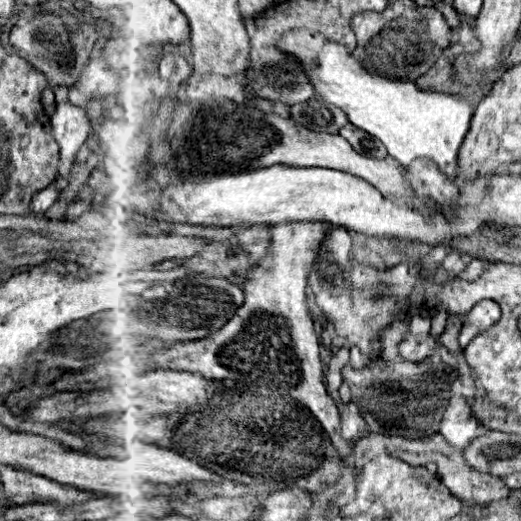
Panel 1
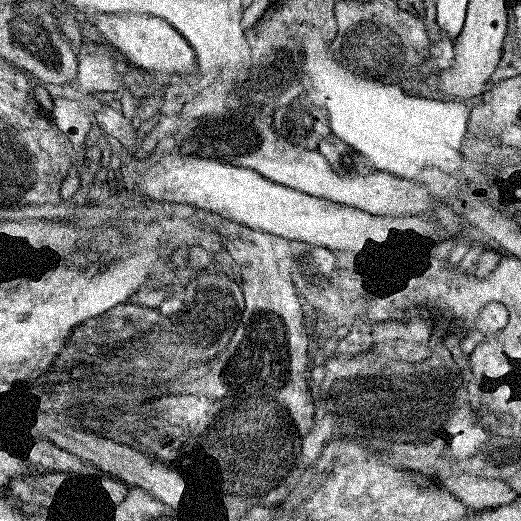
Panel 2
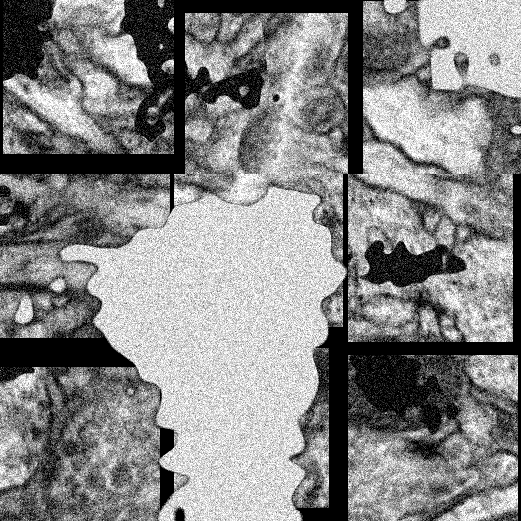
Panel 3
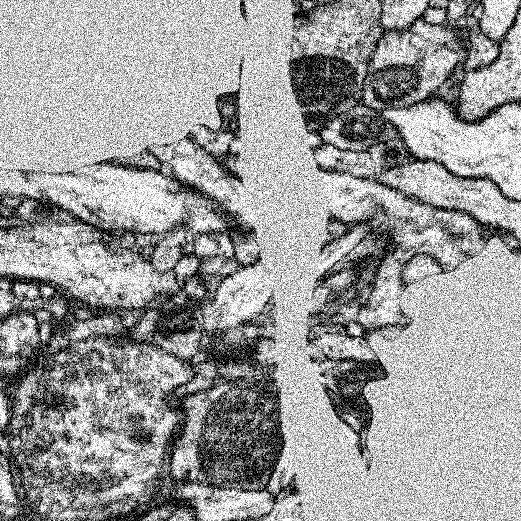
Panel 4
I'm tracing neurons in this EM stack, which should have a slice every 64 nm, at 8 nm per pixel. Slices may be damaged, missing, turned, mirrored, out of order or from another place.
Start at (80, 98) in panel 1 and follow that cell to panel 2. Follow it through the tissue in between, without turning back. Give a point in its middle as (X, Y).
(99, 75)

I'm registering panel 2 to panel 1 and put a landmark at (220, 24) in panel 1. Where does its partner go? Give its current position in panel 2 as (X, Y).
(227, 48)

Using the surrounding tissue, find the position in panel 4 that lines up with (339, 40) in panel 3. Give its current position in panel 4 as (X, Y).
(364, 60)

